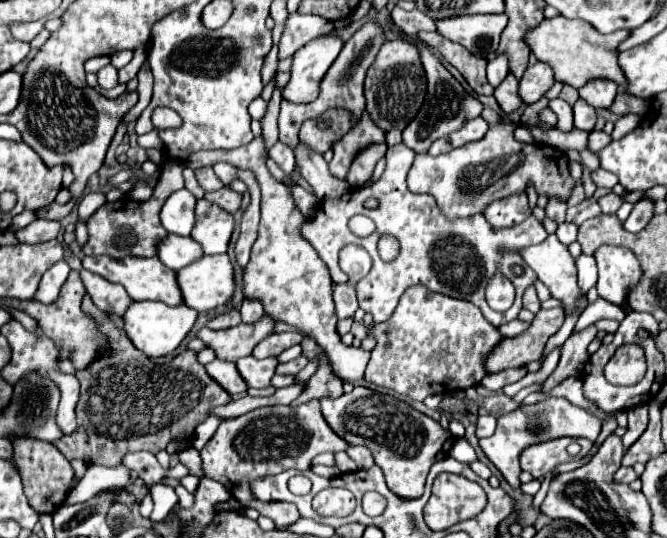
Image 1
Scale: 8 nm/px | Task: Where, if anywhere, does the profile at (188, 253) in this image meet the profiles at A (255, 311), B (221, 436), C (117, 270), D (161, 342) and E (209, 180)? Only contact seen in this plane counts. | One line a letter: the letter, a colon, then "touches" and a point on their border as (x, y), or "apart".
A: apart
B: apart
C: touches (165, 265)
D: apart
E: apart

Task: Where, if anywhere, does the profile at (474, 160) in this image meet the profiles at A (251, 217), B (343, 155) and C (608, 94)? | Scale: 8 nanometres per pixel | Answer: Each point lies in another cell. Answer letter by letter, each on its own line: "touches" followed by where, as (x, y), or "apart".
A: apart
B: apart
C: apart

